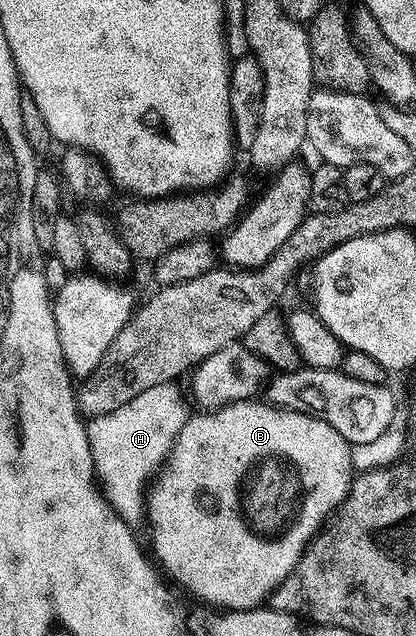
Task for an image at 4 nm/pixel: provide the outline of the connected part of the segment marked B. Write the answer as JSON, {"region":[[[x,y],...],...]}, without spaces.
{"region":[[[259,399],[238,401],[232,405],[224,405],[221,409],[205,411],[197,415],[199,416],[188,416],[181,435],[177,435],[175,446],[171,448],[171,454],[167,457],[161,474],[149,491],[149,526],[151,525],[153,531],[151,537],[155,543],[153,557],[168,578],[173,577],[193,596],[200,597],[211,605],[220,605],[218,607],[220,610],[258,609],[270,598],[271,592],[293,571],[293,567],[307,549],[308,542],[345,499],[353,480],[351,445],[337,431],[333,431],[329,423],[320,421],[318,417],[308,412],[297,413],[288,409],[277,409],[269,403],[262,405]]]}

